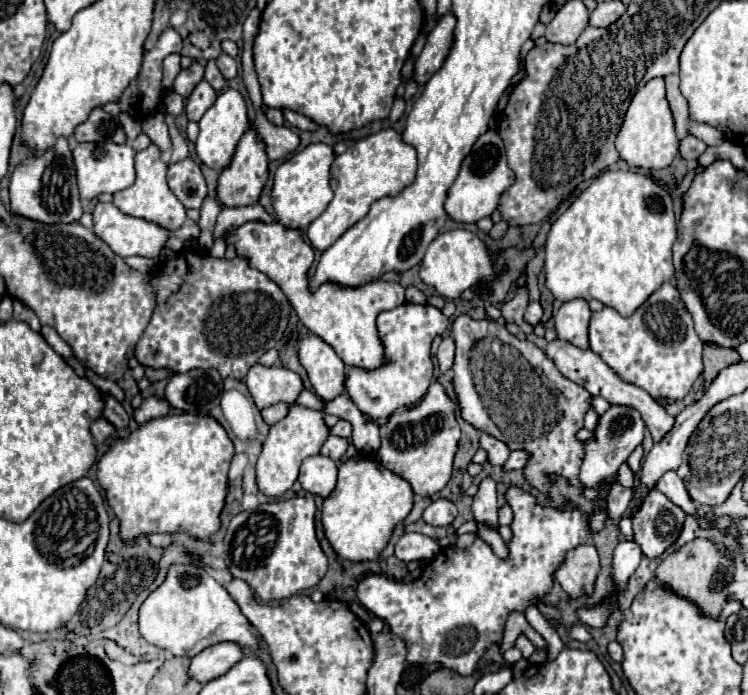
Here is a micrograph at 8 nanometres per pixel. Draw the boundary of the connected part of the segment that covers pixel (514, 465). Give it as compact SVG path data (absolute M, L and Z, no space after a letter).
M516 450L516 452L512 452L512 454L510 454L510 458L504 462L502 470L504 470L504 472L522 470L522 468L524 468L524 464L526 464L526 460L528 460L528 454L524 454L524 450Z

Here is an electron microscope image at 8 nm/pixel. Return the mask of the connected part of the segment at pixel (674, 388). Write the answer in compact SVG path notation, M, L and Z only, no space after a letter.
M672 282L662 284L630 318L620 316L614 308L604 308L594 312L590 320L590 348L624 382L646 390L652 398L682 400L690 392L694 380L704 370L702 346L694 332L692 316Z

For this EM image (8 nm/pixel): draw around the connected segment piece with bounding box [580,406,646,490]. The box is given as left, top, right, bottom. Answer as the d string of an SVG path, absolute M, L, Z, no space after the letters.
M610 406L610 410L600 416L598 428L594 430L596 440L586 442L586 452L584 452L584 460L582 460L582 470L580 470L580 480L590 486L590 488L604 488L606 482L616 476L618 468L622 462L626 462L626 458L630 456L630 452L642 442L644 438L644 420L640 416L638 410L628 408L628 406Z

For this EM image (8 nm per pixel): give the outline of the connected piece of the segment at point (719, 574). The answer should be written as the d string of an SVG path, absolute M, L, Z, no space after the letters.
M694 540L686 544L682 550L670 554L654 572L654 580L658 586L664 586L672 590L674 594L694 602L698 610L708 618L718 618L722 612L722 606L728 598L726 586L732 582L732 560L726 554L720 554L720 550L710 540Z

